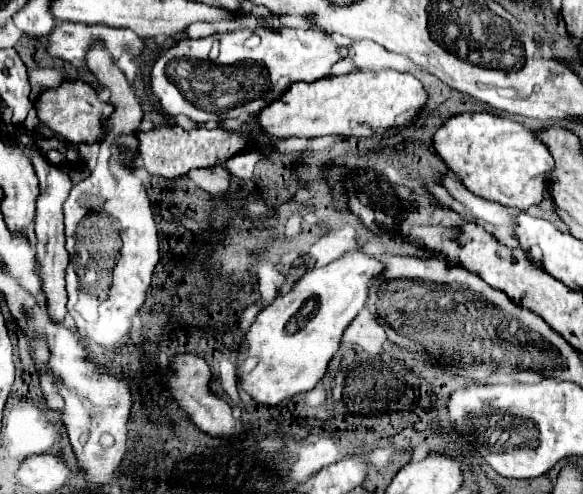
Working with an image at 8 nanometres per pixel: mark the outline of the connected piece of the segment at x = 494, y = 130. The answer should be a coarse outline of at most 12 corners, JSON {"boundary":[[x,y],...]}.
{"boundary":[[490,112],[446,120],[434,150],[470,192],[516,210],[554,172],[532,130]]}

